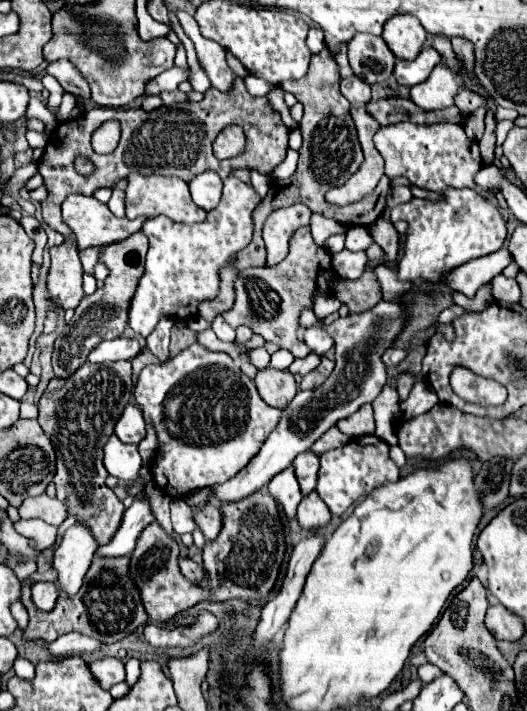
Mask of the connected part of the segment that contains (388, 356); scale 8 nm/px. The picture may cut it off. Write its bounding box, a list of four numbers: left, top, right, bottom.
[383,348,407,366]

